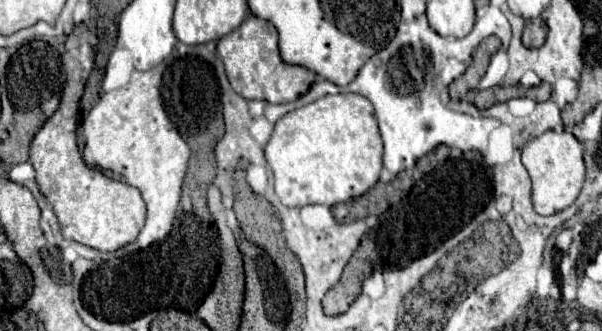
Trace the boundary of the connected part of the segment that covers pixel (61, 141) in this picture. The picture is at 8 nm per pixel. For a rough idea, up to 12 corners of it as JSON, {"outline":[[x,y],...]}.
{"outline":[[96,36],[66,40],[60,108],[30,146],[66,240],[114,252],[146,220],[142,194],[88,168],[78,104]]}

